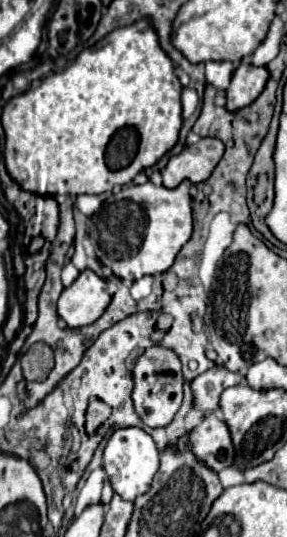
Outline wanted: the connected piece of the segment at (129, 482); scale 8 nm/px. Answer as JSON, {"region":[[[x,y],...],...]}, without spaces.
{"region":[[[120,427],[112,433],[104,449],[104,469],[108,473],[108,481],[112,483],[114,491],[122,497],[132,501],[134,497],[148,491],[154,473],[160,467],[160,451],[154,439],[140,427]]]}

